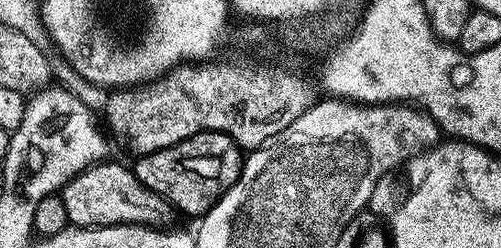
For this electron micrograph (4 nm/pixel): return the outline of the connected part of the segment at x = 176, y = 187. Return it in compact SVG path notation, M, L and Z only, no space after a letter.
M198 132L193 138L185 138L168 148L151 152L148 156L140 156L133 164L135 177L149 190L163 197L168 205L188 212L194 218L202 217L212 206L235 185L243 169L244 153L241 151L234 138L223 132Z

